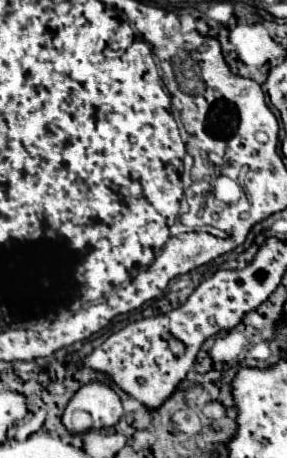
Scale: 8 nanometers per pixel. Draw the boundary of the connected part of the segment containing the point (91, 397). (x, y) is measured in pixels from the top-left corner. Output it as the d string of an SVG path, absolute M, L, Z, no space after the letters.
M93 381L73 395L63 413L63 423L71 433L83 433L113 427L121 417L123 405L119 395L109 385Z

